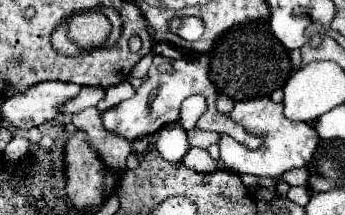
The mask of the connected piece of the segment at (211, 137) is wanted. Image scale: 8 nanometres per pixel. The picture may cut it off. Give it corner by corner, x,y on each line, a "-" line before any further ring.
193,128
187,134
189,134
191,146
203,148
203,150
207,150
211,144
217,144
217,138
219,138
217,132
205,132
205,130
199,130
199,128

